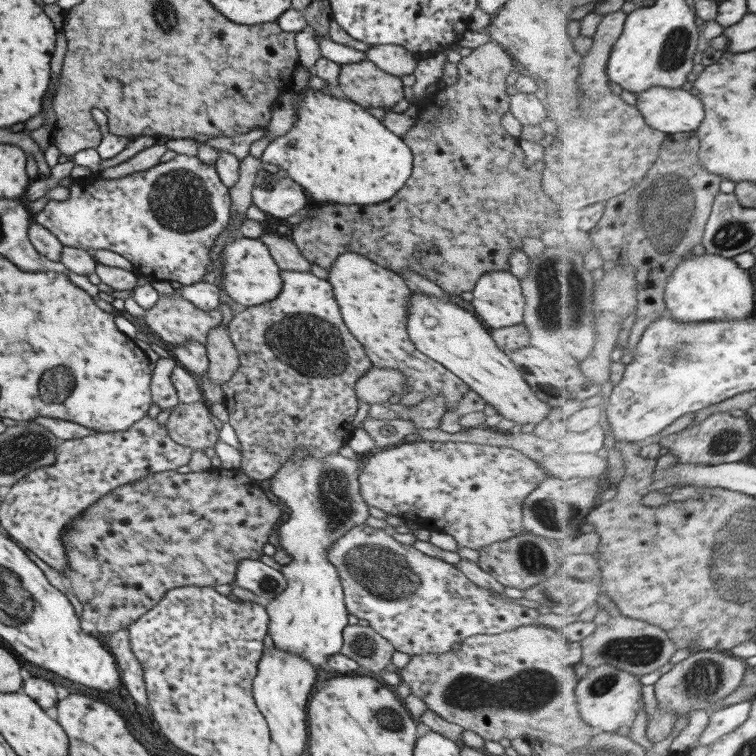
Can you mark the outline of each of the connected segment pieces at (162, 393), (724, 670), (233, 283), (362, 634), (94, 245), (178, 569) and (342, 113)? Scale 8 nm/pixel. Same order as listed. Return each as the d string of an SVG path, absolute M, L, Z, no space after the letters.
M154 357L155 367L150 378L150 397L152 404L156 404L160 410L171 409L178 403L176 390L170 381L170 374L177 362L173 358Z
M693 651L691 658L687 658L683 662L679 661L679 664L671 672L667 672L655 684L657 700L661 706L667 704L671 708L689 708L690 712L697 709L718 709L717 704L741 686L748 667L745 659L733 656L728 652L699 652L699 654L695 654Z
M239 237L222 248L220 288L240 309L269 302L281 290L280 269L259 239Z
M356 624L342 628L340 652L371 673L380 673L390 663L394 648L371 627Z
M177 154L171 160L166 162L158 162L145 170L132 172L129 176L125 175L121 178L103 178L102 176L89 176L79 180L78 183L71 183L68 187L69 194L67 199L55 201L49 199L44 208L41 208L37 214L31 218L32 222L40 224L46 228L55 238L62 244L62 246L77 246L83 250L111 250L119 256L123 256L125 260L131 262L134 271L146 277L149 281L172 281L179 282L181 285L192 285L201 281L201 277L211 268L210 258L208 252L212 242L216 236L227 226L230 222L230 196L228 195L228 188L220 181L213 165L202 163L196 156L187 154Z
M218 467L201 472L189 472L188 474L179 474L176 470L171 470L147 474L135 482L129 482L129 484L111 490L109 494L105 494L97 502L93 502L93 506L89 506L87 510L83 510L81 514L77 515L70 522L67 530L63 530L63 534L61 534L61 543L65 547L63 548L64 556L67 559L67 566L62 575L69 580L71 590L73 590L72 594L83 607L81 620L93 623L99 633L113 634L118 630L128 628L132 622L147 613L168 590L182 586L211 587L218 584L230 584L234 579L238 561L241 559L260 559L261 549L263 544L267 542L271 526L283 519L280 508L269 502L258 485L258 482L253 481L238 469L227 470Z
M307 89L298 102L296 119L284 136L269 141L259 160L285 170L304 189L311 205L379 204L391 198L409 178L410 148L361 105Z

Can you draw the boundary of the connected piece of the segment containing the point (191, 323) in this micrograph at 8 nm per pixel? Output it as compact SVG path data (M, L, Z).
M159 294L153 308L146 310L143 320L161 340L173 346L181 344L186 340L196 340L204 344L209 329L220 323L221 314L218 309L199 310L188 300L176 296L176 294Z

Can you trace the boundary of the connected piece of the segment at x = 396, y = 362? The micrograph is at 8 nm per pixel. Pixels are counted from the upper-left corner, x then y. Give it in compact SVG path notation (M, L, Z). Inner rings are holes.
M344 252L335 257L331 268L327 272L326 281L332 286L332 293L339 307L339 312L343 324L348 331L357 339L363 347L364 353L370 358L373 367L392 368L400 370L406 378L406 388L402 394L394 394L388 402L397 403L402 395L408 392L421 392L426 399L431 399L435 394L441 394L444 398L445 411L452 409L457 401L467 392L468 386L457 378L452 372L443 368L438 362L427 358L421 354L409 340L406 331L407 309L410 299L410 290L403 283L403 279L398 274L382 268L382 264L377 265L361 253Z

